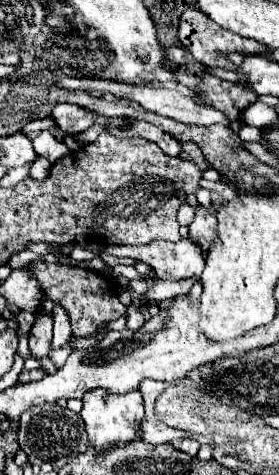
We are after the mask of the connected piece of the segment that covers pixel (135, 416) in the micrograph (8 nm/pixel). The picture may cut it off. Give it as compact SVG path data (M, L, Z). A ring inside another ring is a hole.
M101 388L91 390L83 396L81 418L85 422L89 440L97 452L105 452L113 444L127 444L127 442L139 438L137 432L139 432L139 422L143 418L141 392L135 390L135 392L127 392L127 394L113 394L113 392L103 392Z

